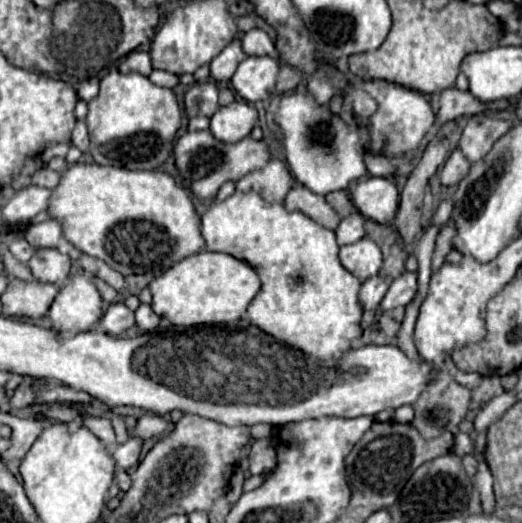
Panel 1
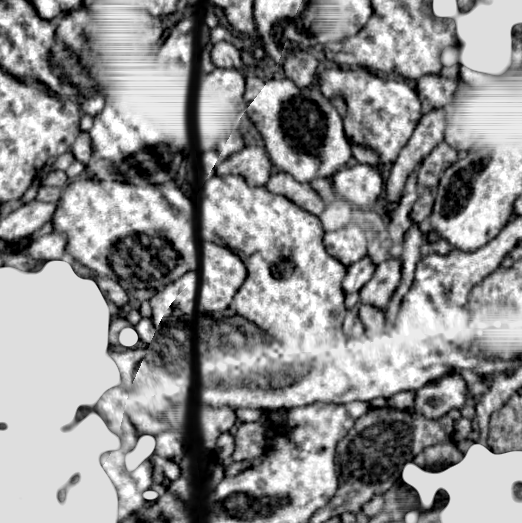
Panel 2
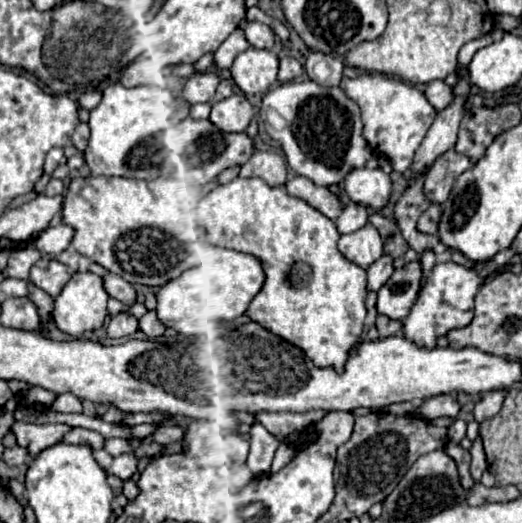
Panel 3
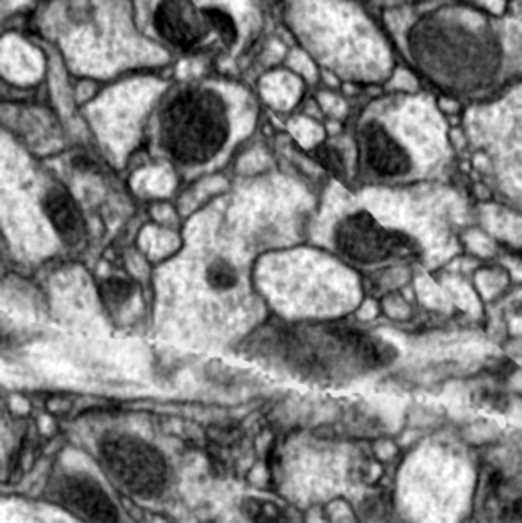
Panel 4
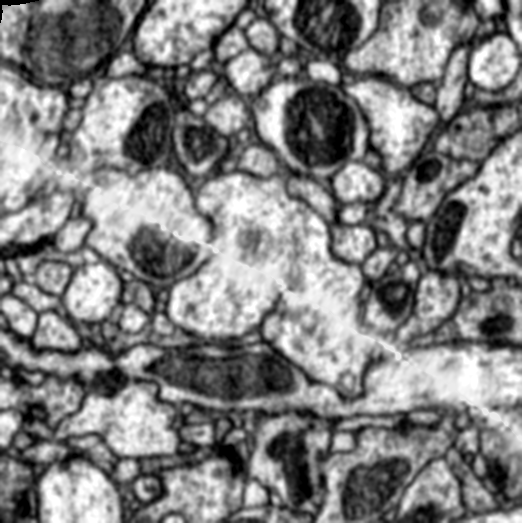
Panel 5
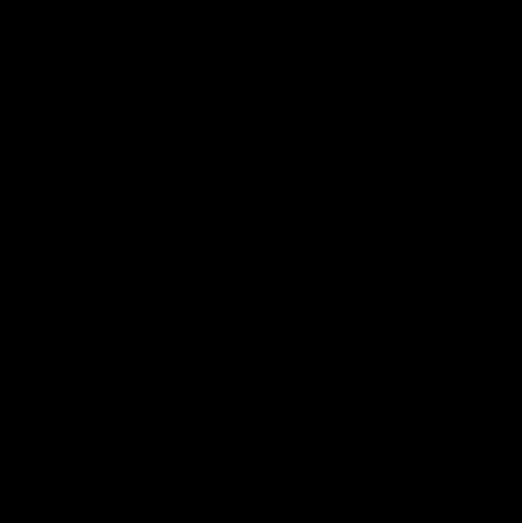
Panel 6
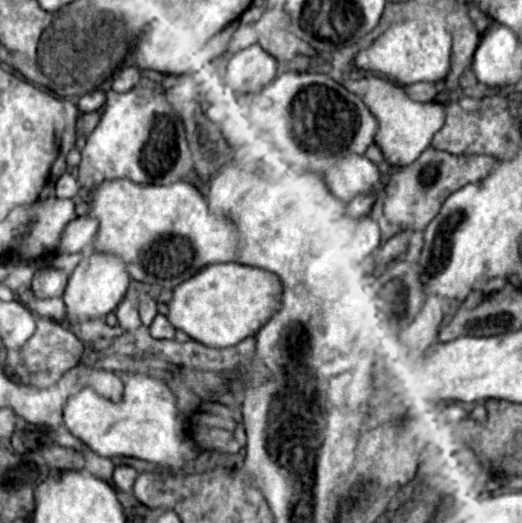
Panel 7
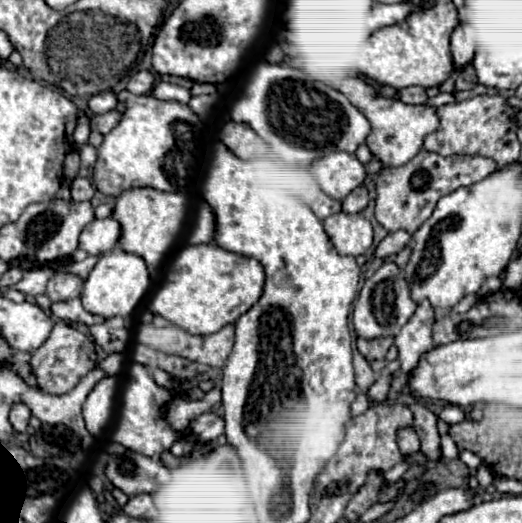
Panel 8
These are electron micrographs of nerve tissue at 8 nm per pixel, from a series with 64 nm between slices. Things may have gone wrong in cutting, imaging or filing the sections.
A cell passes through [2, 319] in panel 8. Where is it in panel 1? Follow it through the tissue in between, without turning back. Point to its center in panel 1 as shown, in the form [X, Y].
[30, 299]

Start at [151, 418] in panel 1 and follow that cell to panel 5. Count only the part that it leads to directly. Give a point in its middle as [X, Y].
[201, 435]

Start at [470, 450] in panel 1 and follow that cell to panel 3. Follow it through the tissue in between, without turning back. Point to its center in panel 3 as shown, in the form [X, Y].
[457, 434]

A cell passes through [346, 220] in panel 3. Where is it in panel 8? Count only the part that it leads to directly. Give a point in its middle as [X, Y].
[355, 204]

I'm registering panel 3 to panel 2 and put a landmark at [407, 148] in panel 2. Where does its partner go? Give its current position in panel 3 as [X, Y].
[420, 153]

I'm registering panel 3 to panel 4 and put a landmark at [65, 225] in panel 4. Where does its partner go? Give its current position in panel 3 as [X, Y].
[454, 227]

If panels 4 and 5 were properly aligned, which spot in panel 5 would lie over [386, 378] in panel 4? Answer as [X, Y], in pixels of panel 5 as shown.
[141, 388]

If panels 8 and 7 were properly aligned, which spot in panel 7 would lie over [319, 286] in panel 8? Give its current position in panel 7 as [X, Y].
[341, 297]

